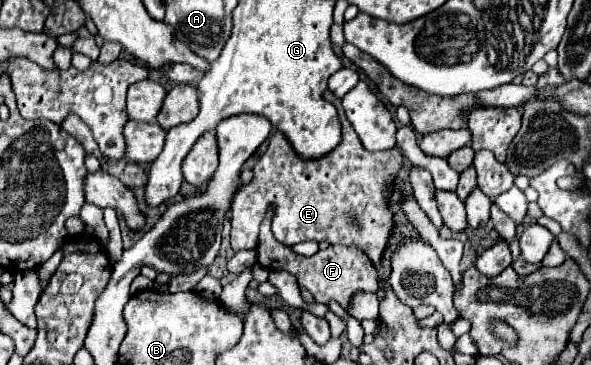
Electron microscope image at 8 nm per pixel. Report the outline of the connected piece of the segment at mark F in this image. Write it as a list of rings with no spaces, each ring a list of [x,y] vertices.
[[[275,207],[267,209],[267,215],[261,223],[261,233],[259,233],[259,245],[257,245],[257,259],[261,267],[267,267],[271,271],[275,269],[285,269],[291,275],[297,277],[297,283],[301,289],[307,289],[317,303],[329,303],[337,301],[341,307],[349,307],[351,299],[355,293],[365,291],[365,293],[377,293],[379,289],[379,273],[373,267],[373,263],[367,259],[367,255],[357,249],[357,247],[343,247],[343,245],[329,245],[327,249],[317,251],[313,257],[303,257],[297,255],[291,247],[279,243],[273,237],[271,231],[271,219],[275,215]]]

